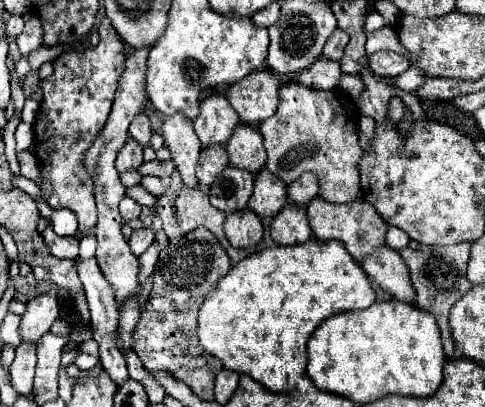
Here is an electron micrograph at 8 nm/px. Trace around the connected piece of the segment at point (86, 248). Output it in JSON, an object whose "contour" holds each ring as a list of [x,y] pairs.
{"contour":[[[87,234],[81,238],[81,252],[79,258],[93,258],[95,256],[95,248],[97,248],[97,240],[93,234]]]}

